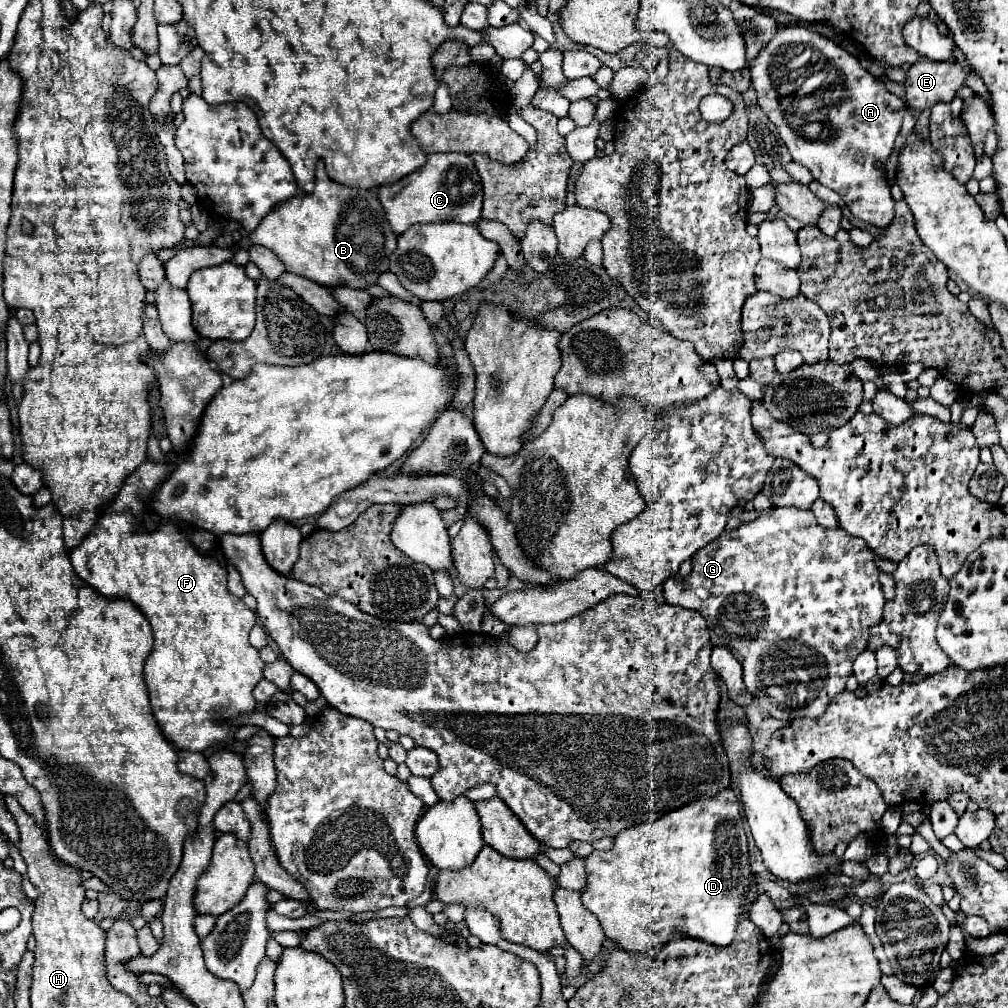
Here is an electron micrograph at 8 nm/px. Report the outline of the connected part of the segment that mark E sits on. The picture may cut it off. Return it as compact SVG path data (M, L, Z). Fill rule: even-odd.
M918 59L906 71L904 89L908 111L920 115L924 109L932 109L938 101L950 103L960 85L964 85L966 73L960 63L938 63L930 59Z

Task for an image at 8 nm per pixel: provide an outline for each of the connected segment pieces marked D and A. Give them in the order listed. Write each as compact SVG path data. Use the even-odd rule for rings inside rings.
M726 787L726 789L722 789L722 793L718 793L718 797L698 797L698 801L690 801L690 805L682 805L682 809L674 809L652 823L642 823L638 827L630 827L630 829L618 833L614 847L610 851L592 851L592 855L586 857L588 887L586 887L586 893L582 893L582 903L586 909L590 909L598 917L606 937L610 937L612 941L620 943L624 949L630 949L630 951L642 951L646 955L656 955L674 931L680 931L690 937L698 937L712 945L724 947L724 945L730 945L730 941L734 939L736 923L742 915L742 909L740 909L742 893L748 885L748 877L750 877L750 859L748 859L746 833L744 833L742 815L740 815L740 803L738 803L738 797L734 795L734 791L730 787Z
M802 25L782 27L776 33L776 37L770 41L770 45L766 45L766 49L762 49L760 55L750 63L750 75L752 75L752 87L758 95L758 105L768 115L768 119L776 125L780 137L784 139L792 155L792 161L804 165L818 183L836 191L846 203L846 207L852 211L854 219L882 229L888 227L890 221L894 219L894 199L890 195L886 163L894 151L894 141L898 137L902 119L906 115L904 101L892 95L890 91L886 91L882 81L878 81L874 75L862 69L854 55L844 51L834 41L822 37L820 33L808 31ZM798 43L820 51L832 65L840 67L846 73L846 97L842 97L838 105L830 109L830 125L836 131L836 137L830 141L828 139L808 141L802 135L798 135L792 127L788 127L784 113L780 111L780 95L770 81L772 49L788 49Z

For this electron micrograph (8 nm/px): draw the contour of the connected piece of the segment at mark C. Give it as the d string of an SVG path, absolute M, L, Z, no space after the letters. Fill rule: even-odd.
M432 153L426 157L422 169L412 171L396 183L380 185L378 199L386 211L388 223L396 235L404 233L416 223L476 223L482 211L482 185L474 161L464 153Z

